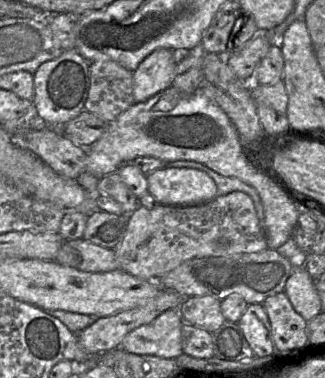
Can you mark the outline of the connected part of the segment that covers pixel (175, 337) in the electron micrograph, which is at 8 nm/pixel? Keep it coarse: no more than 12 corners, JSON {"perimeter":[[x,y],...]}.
{"perimeter":[[169,309],[128,333],[117,348],[138,355],[183,354],[183,320]]}

